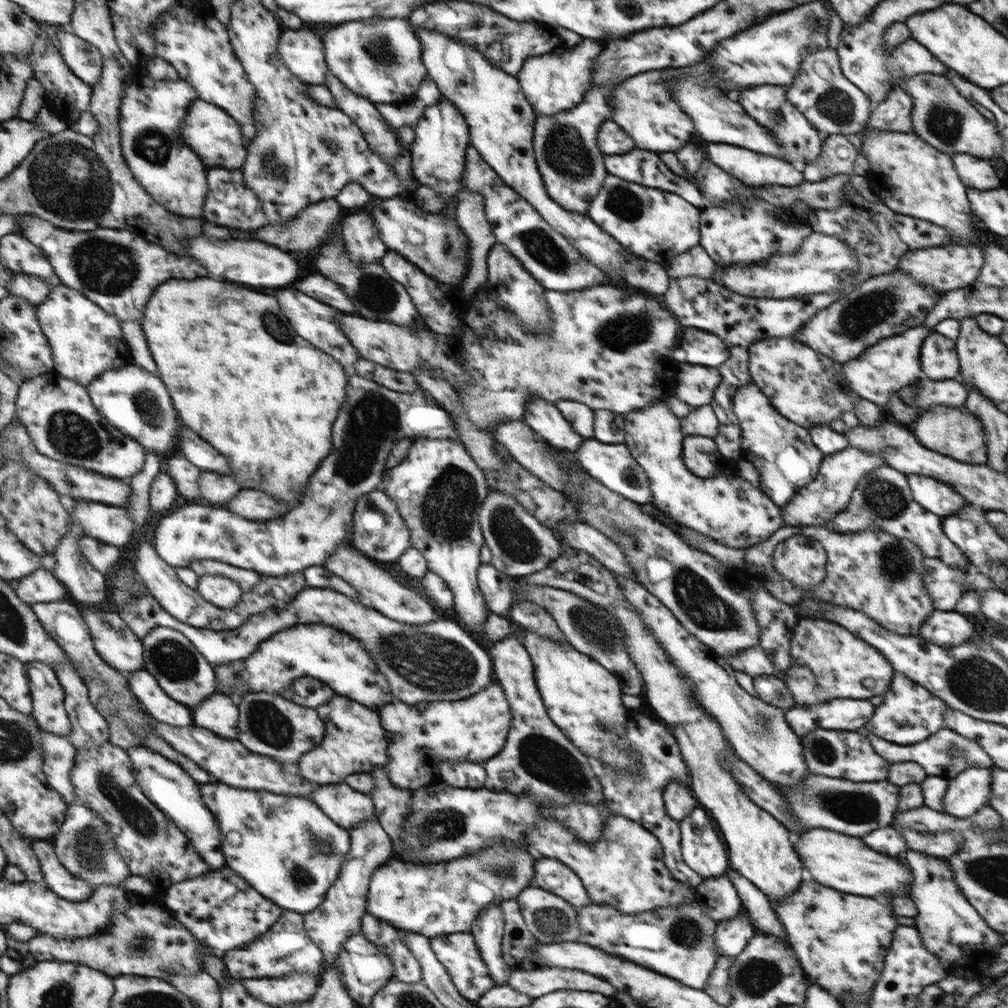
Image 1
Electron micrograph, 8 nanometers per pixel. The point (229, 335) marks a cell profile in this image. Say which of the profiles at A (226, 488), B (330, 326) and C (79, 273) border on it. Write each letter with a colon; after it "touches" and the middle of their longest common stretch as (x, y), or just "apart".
A: touches (238, 480)
B: touches (307, 339)
C: touches (165, 283)

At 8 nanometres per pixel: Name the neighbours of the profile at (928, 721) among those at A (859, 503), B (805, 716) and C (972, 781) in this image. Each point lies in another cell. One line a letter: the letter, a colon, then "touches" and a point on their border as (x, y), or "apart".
A: apart
B: touches (870, 716)
C: apart

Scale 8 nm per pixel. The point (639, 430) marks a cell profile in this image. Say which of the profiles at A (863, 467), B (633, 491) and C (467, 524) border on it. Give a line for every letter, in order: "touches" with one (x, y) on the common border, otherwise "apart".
A: touches (781, 516)
B: touches (640, 468)
C: apart

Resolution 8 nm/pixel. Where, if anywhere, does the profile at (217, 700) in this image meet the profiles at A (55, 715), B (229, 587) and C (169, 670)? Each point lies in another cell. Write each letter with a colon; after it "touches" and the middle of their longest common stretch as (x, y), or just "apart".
A: apart
B: apart
C: touches (204, 700)

